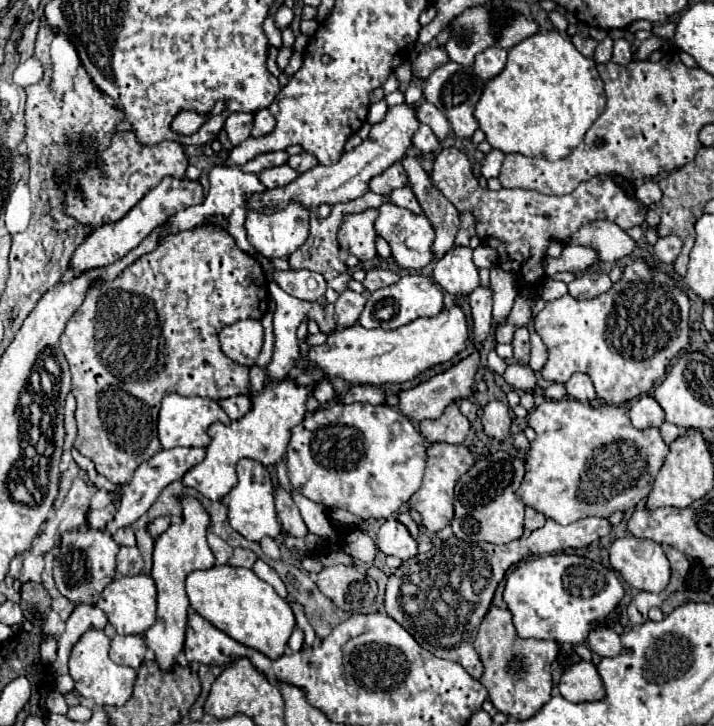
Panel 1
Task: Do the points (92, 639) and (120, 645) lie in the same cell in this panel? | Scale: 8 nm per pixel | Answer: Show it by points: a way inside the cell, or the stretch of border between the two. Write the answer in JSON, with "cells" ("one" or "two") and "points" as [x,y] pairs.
{"cells":"two","points":[[111,634],[109,658],[113,662],[115,662],[115,664],[130,666],[131,668],[138,670]]}

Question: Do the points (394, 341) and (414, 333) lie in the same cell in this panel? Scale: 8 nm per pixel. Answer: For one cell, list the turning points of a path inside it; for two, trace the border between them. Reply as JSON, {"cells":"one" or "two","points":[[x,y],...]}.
{"cells":"one","points":[[404,342]]}

